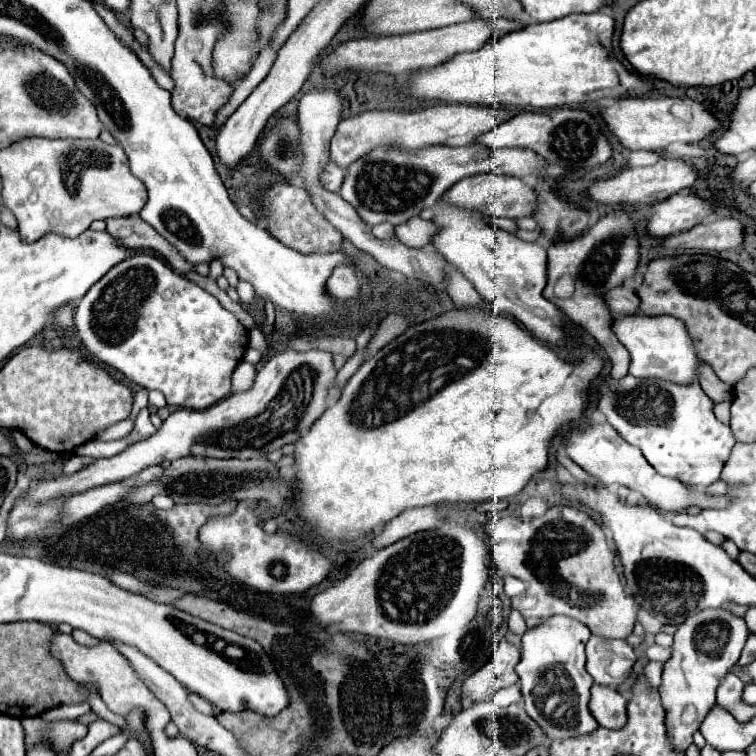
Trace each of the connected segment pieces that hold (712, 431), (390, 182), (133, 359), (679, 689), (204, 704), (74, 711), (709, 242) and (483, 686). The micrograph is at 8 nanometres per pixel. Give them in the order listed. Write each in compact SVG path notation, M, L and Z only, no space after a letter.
M626 375L622 381L606 381L600 393L602 399L598 411L606 415L608 423L620 433L624 441L642 451L642 455L654 469L658 469L660 475L684 481L688 485L696 485L700 489L706 489L720 479L720 471L728 461L732 447L736 445L736 437L726 423L716 419L714 401L702 391L698 383L678 385L666 379L636 379L632 375Z
M472 143L472 145L464 145L464 147L448 147L448 145L428 145L422 149L408 149L408 147L398 147L398 145L380 145L374 147L368 155L360 157L358 161L354 161L348 167L348 173L344 177L340 195L344 201L348 201L358 213L360 217L364 217L364 221L368 221L368 225L378 225L378 223L392 223L392 225L400 225L406 219L418 215L422 209L432 207L456 181L470 177L470 175L478 175L478 173L504 173L504 175L512 175L512 177L526 177L526 175L538 175L548 167L548 161L538 155L532 149L526 147L506 147L502 151L494 151L494 149L486 149L480 143Z
M130 255L114 265L76 305L74 311L76 331L96 359L124 373L132 383L144 389L158 389L164 393L168 405L206 409L216 401L230 395L230 377L234 367L242 361L248 345L248 331L236 315L220 305L220 301L198 287L196 283L180 277L154 255Z
M704 609L678 625L674 633L672 657L664 667L660 685L662 705L666 709L668 721L668 737L676 749L686 751L692 743L694 731L700 727L710 705L716 701L716 687L720 677L724 677L738 661L746 637L748 627L744 619L732 615L726 609Z
M190 693L190 701L192 701L192 705L196 705L196 709L200 711L200 713L204 713L204 715L218 715L220 713L220 709L218 707L214 707L208 699L204 699L204 697L200 697L200 695L196 695L196 693Z
M78 703L78 705L60 705L56 709L50 709L42 713L42 719L46 721L56 721L56 719L78 719L80 715L86 715L90 711L88 703Z
M716 219L712 223L702 223L690 229L688 233L666 237L662 241L662 249L668 253L684 253L684 251L724 251L740 247L744 241L744 225L734 219Z
M502 639L492 659L464 681L462 695L468 701L476 703L492 697L498 689L518 683L518 673L514 671L518 661L520 661L520 647L510 643L508 639Z

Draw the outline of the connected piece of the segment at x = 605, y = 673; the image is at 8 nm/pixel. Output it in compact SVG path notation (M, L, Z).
M592 635L586 643L586 669L594 683L620 687L632 673L636 661L632 645L626 639L606 639Z

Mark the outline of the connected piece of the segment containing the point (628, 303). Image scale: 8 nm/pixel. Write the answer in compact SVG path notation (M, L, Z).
M620 285L620 287L612 287L612 289L606 289L604 295L602 295L606 307L610 309L612 315L618 315L618 313L626 313L626 315L632 315L632 313L638 313L638 297L632 289Z

